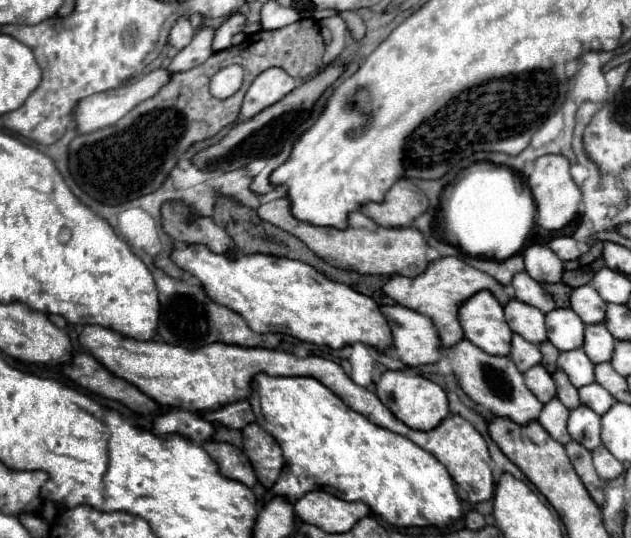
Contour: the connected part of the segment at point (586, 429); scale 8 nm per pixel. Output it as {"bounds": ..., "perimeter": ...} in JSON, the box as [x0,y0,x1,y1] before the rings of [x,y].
{"bounds":[567,405,601,451],"perimeter":[[[585,405],[571,411],[567,429],[569,429],[571,437],[589,451],[593,451],[595,447],[601,445],[601,437],[599,437],[601,417],[595,411],[591,411],[589,407],[585,407]]]}

